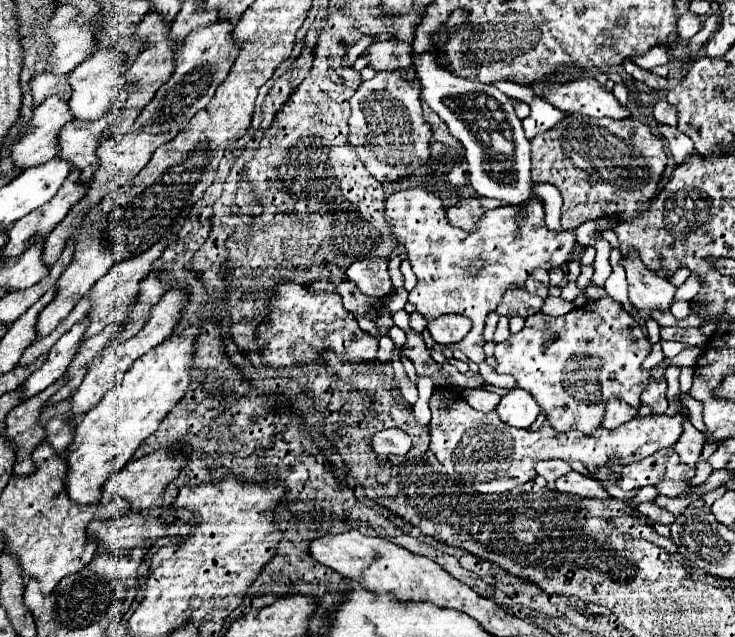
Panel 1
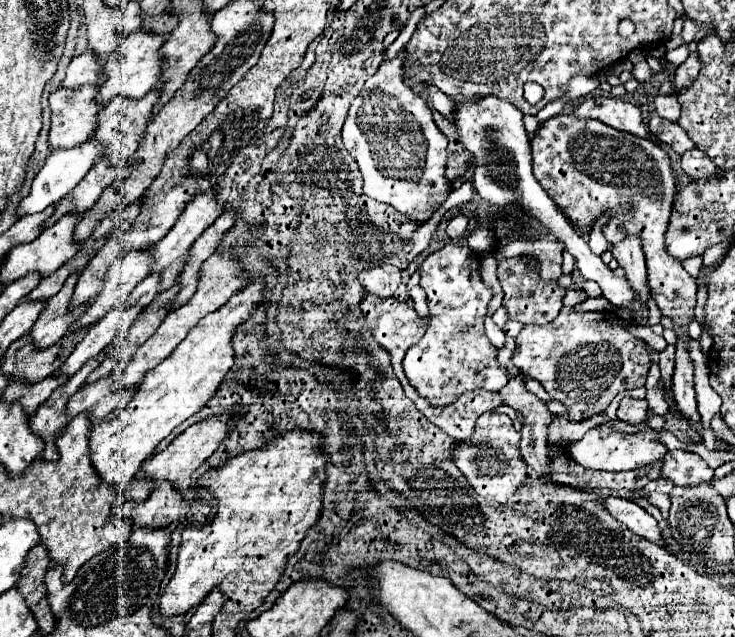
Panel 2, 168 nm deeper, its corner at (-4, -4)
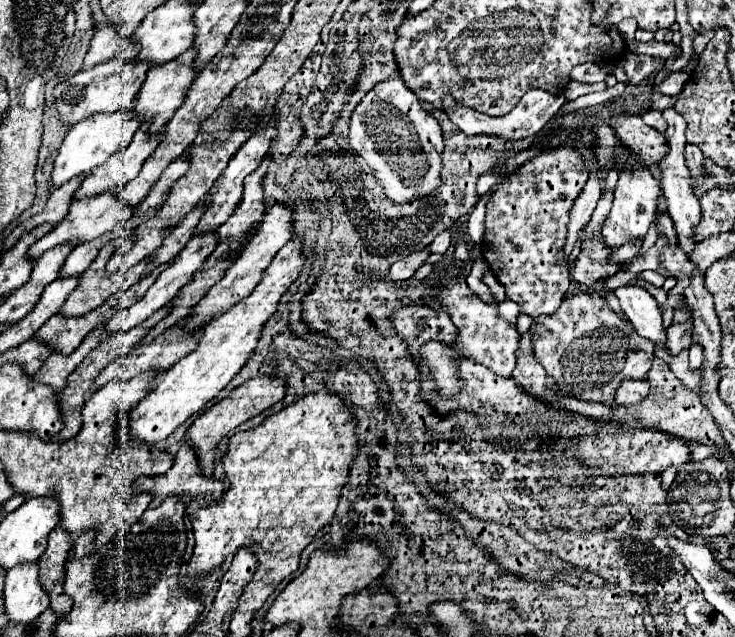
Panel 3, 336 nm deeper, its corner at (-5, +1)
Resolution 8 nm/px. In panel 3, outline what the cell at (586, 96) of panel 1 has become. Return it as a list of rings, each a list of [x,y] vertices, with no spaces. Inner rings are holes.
[[[640,115],[612,117],[610,127],[616,129],[622,145],[636,153],[646,167],[660,165],[660,161],[666,157],[668,143],[664,133],[648,127]]]

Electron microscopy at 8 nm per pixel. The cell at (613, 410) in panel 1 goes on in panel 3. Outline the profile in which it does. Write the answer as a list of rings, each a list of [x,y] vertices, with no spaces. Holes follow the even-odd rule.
[[[624,379],[616,389],[616,405],[632,405],[648,395],[648,379]]]

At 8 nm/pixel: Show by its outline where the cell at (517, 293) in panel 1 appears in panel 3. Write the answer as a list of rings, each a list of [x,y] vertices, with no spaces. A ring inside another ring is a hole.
[[[566,139],[558,143],[556,149],[540,153],[538,157],[530,159],[520,169],[510,173],[500,185],[496,185],[488,201],[486,231],[482,239],[482,257],[488,263],[490,271],[496,275],[496,279],[504,285],[508,299],[518,303],[520,311],[528,313],[530,317],[552,315],[562,303],[570,285],[570,263],[568,257],[564,255],[570,209],[574,201],[580,197],[588,181],[588,175],[584,175],[586,163],[582,161],[576,149],[578,145]]]

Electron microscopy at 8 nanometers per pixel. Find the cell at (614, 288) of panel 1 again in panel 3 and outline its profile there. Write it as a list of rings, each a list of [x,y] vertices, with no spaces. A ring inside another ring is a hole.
[[[620,287],[616,289],[622,311],[634,325],[636,333],[652,343],[666,345],[666,329],[662,325],[662,315],[654,297],[642,287]]]

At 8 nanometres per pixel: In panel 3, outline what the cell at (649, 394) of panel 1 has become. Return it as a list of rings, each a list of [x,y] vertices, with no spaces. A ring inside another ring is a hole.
[[[690,321],[686,323],[674,323],[668,327],[668,349],[670,353],[678,355],[682,349],[688,349],[692,345],[690,337]]]

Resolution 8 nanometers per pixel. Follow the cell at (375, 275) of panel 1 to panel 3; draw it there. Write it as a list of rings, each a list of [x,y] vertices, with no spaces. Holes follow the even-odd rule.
[[[424,247],[424,249],[420,249],[420,251],[414,251],[414,253],[402,257],[400,261],[396,261],[396,263],[392,265],[388,277],[390,277],[392,281],[410,279],[410,277],[426,263],[428,257],[430,257],[430,247]]]

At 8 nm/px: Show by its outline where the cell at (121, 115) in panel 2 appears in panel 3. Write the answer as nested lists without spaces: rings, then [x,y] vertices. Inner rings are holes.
[[[188,49],[186,53],[182,53],[182,57],[174,57],[174,61],[168,61],[166,65],[156,65],[156,67],[150,67],[148,71],[148,77],[136,97],[136,105],[134,105],[134,111],[144,119],[152,119],[152,127],[150,127],[150,133],[162,133],[164,131],[164,125],[174,117],[176,109],[182,105],[184,97],[186,97],[186,91],[188,87],[192,85],[192,81],[196,79],[196,69],[192,67],[196,59],[196,49]]]

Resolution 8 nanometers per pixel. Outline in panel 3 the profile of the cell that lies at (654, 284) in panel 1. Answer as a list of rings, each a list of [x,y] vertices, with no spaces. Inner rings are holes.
[[[636,163],[634,167],[626,165],[620,171],[620,179],[614,189],[614,203],[612,203],[612,209],[604,221],[602,235],[604,235],[606,243],[610,247],[618,249],[624,243],[632,241],[634,237],[644,237],[650,223],[654,221],[658,195],[660,195],[660,181],[654,179],[654,175],[650,173],[650,169],[646,165],[642,165],[642,163]]]

